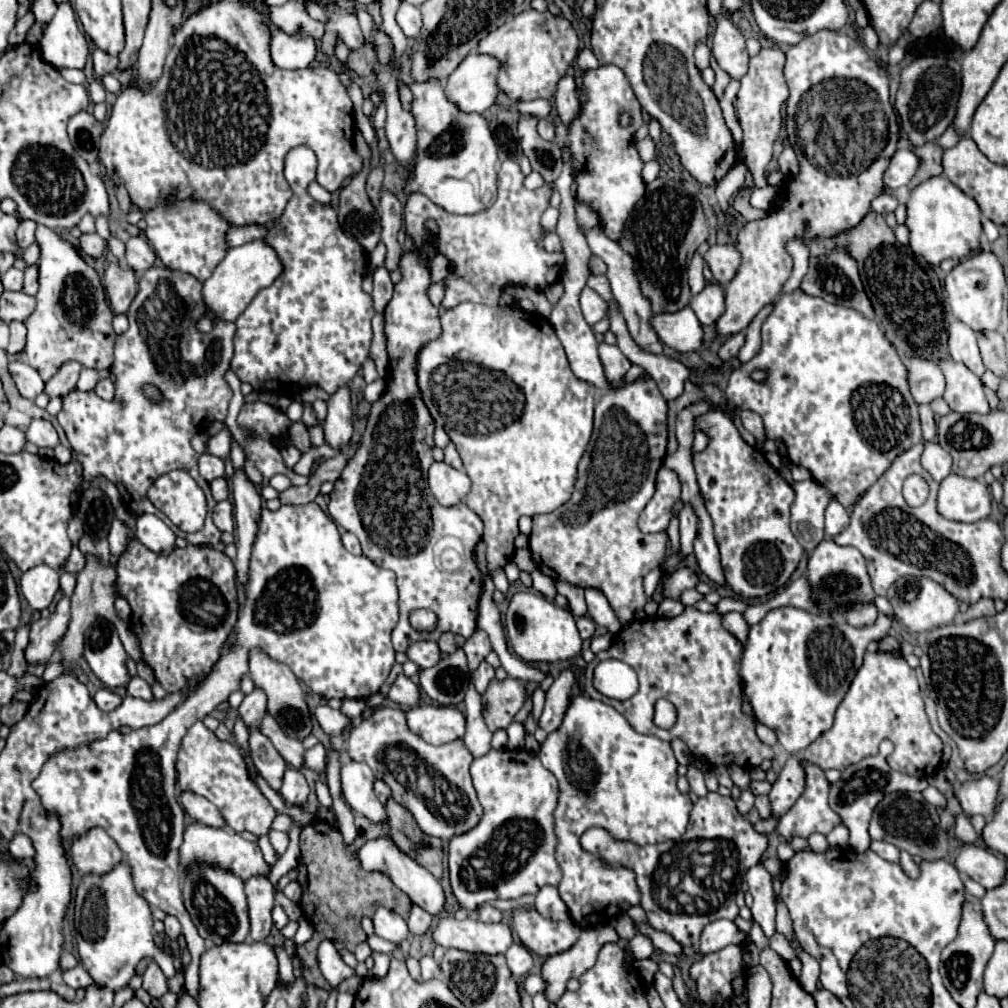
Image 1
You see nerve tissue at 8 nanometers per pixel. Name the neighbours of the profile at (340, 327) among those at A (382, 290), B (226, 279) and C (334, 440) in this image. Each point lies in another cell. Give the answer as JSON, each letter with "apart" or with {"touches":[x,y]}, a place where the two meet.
{"A":{"touches":[372,303]},"B":{"touches":[273,281]},"C":{"touches":[338,388]}}

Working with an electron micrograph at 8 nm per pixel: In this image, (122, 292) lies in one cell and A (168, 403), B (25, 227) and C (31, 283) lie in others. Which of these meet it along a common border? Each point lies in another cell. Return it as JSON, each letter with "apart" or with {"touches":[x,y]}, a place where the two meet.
{"A":{"touches":[136,293]},"B":"apart","C":"apart"}

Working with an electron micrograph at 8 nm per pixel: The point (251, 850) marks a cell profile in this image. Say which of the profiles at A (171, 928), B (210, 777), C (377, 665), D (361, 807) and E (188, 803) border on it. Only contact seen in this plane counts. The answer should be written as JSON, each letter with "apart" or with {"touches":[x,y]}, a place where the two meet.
{"A":"apart","B":{"touches":[232,830]},"C":{"touches":[178,849]},"D":"apart","E":{"touches":[206,824]}}

